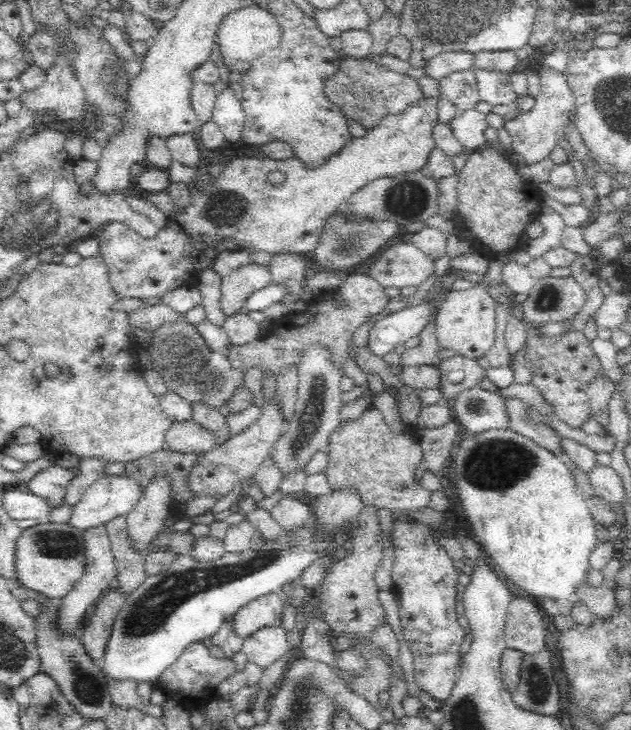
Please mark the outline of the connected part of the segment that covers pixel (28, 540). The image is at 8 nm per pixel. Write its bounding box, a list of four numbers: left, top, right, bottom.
[17,521,86,600]

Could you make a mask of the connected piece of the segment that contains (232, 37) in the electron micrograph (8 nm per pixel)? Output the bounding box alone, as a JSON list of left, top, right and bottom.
[217,5,282,73]

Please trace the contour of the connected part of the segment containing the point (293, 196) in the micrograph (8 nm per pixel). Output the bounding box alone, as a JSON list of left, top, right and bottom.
[93,95,445,299]

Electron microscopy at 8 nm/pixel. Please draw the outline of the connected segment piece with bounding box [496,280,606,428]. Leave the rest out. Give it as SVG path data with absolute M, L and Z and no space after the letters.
M502 280L496 286L501 296L506 296L510 306L508 312L512 318L516 318L526 330L525 366L531 372L531 384L534 384L544 400L552 406L554 414L570 428L582 428L591 415L591 402L588 396L590 384L605 376L606 371L590 346L590 340L585 337L583 331L570 330L567 333L554 336L544 336L542 325L536 325L526 319L523 304L518 300L517 292L514 292Z

